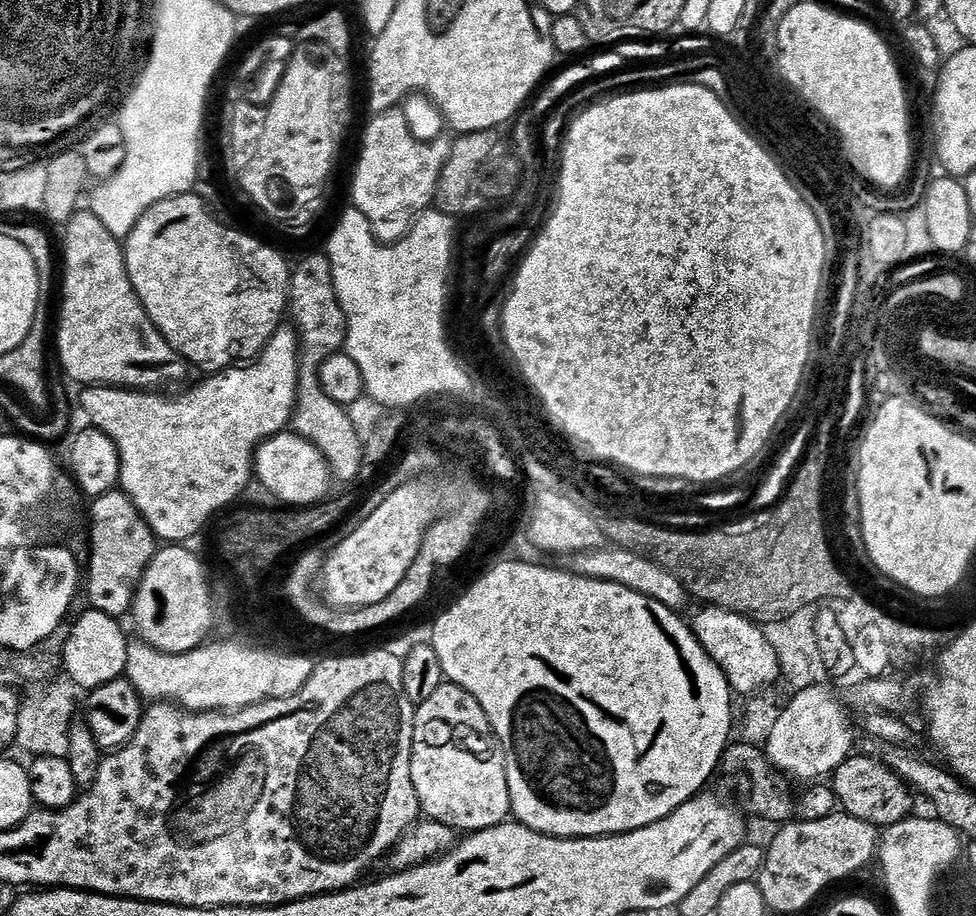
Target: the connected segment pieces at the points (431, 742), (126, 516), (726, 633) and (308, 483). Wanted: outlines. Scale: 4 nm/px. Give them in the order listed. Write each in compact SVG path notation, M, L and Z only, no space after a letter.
M442 683L438 690L434 690L434 695L417 707L410 774L414 790L420 799L421 813L427 819L437 820L439 824L456 829L457 833L471 834L496 828L512 816L504 748L478 698L474 698L474 694L467 692L462 686Z
M113 490L91 501L90 552L91 548L88 564L86 560L86 588L88 584L91 607L113 618L127 617L133 609L140 580L156 556L158 537L123 491Z
M704 606L701 609L701 612L690 620L692 633L696 635L708 657L723 670L733 693L756 694L761 691L759 688L763 684L774 683L776 675L781 675L782 661L764 636L763 627L749 620L747 616L727 612L724 608Z
M285 430L278 436L272 436L264 441L256 450L254 461L254 476L272 496L277 496L284 506L311 506L319 504L329 495L328 487L334 484L334 477L329 469L329 463L320 449L295 431Z

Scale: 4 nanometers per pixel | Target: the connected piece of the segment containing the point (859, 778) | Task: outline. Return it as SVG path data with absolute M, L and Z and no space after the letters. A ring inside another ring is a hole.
M856 755L844 760L830 778L830 786L839 807L847 815L873 824L877 828L887 828L908 818L913 813L913 793L906 782L883 761Z

